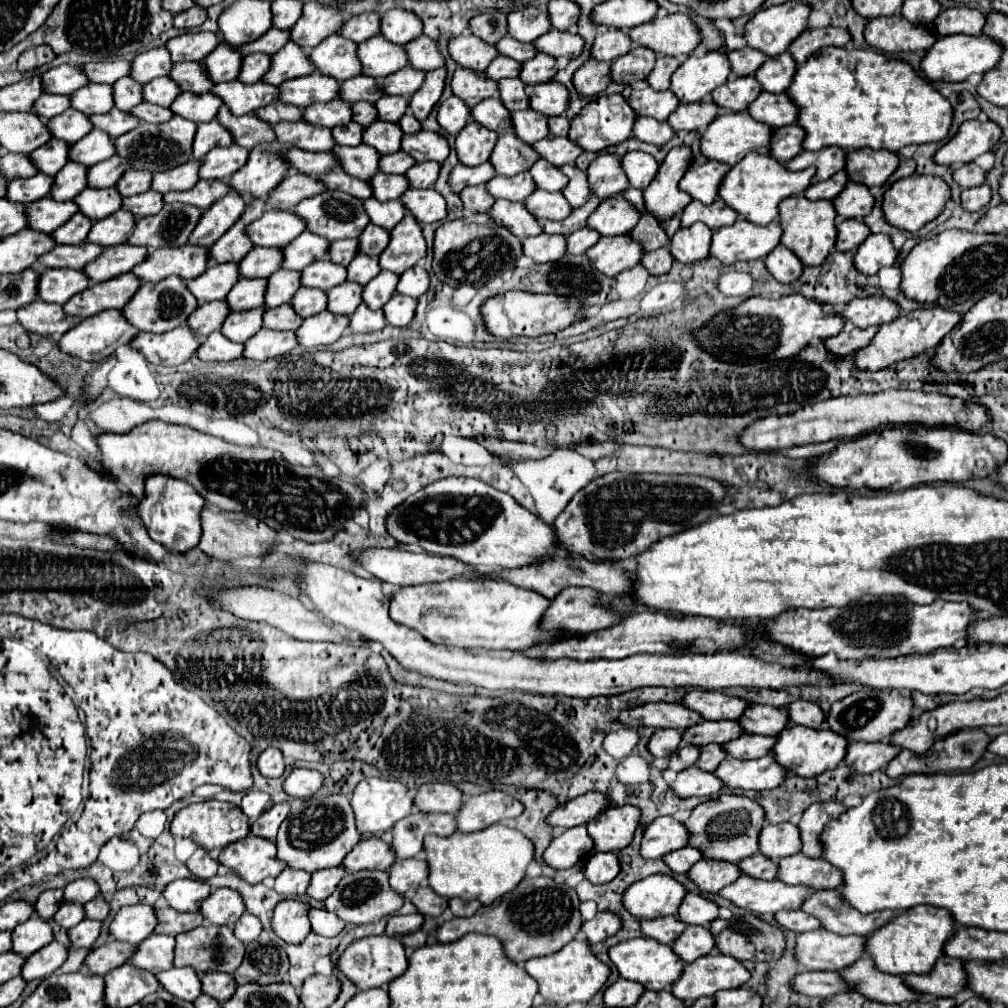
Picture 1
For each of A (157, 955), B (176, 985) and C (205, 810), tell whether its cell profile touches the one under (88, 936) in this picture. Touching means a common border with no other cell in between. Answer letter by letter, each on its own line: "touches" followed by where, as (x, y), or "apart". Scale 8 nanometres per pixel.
A: apart
B: apart
C: apart

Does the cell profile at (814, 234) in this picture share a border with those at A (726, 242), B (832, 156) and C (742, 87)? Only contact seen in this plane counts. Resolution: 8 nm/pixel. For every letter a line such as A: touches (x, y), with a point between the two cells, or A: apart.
A: touches (781, 230)
B: apart
C: apart

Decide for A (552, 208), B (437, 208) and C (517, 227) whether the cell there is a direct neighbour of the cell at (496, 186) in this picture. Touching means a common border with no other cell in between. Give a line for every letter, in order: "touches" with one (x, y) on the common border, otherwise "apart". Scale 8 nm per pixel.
A: touches (529, 194)
B: apart
C: touches (509, 200)

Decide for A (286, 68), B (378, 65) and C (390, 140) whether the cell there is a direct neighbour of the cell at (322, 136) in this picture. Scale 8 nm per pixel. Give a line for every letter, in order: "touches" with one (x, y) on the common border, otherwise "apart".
A: apart
B: apart
C: apart

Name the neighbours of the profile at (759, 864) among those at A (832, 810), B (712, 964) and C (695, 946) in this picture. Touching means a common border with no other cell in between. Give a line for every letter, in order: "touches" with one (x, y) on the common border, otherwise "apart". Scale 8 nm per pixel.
A: apart
B: apart
C: apart

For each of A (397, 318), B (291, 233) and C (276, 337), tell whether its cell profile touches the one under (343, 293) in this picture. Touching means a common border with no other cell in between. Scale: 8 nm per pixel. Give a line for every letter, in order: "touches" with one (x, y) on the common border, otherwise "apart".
A: apart
B: apart
C: apart

